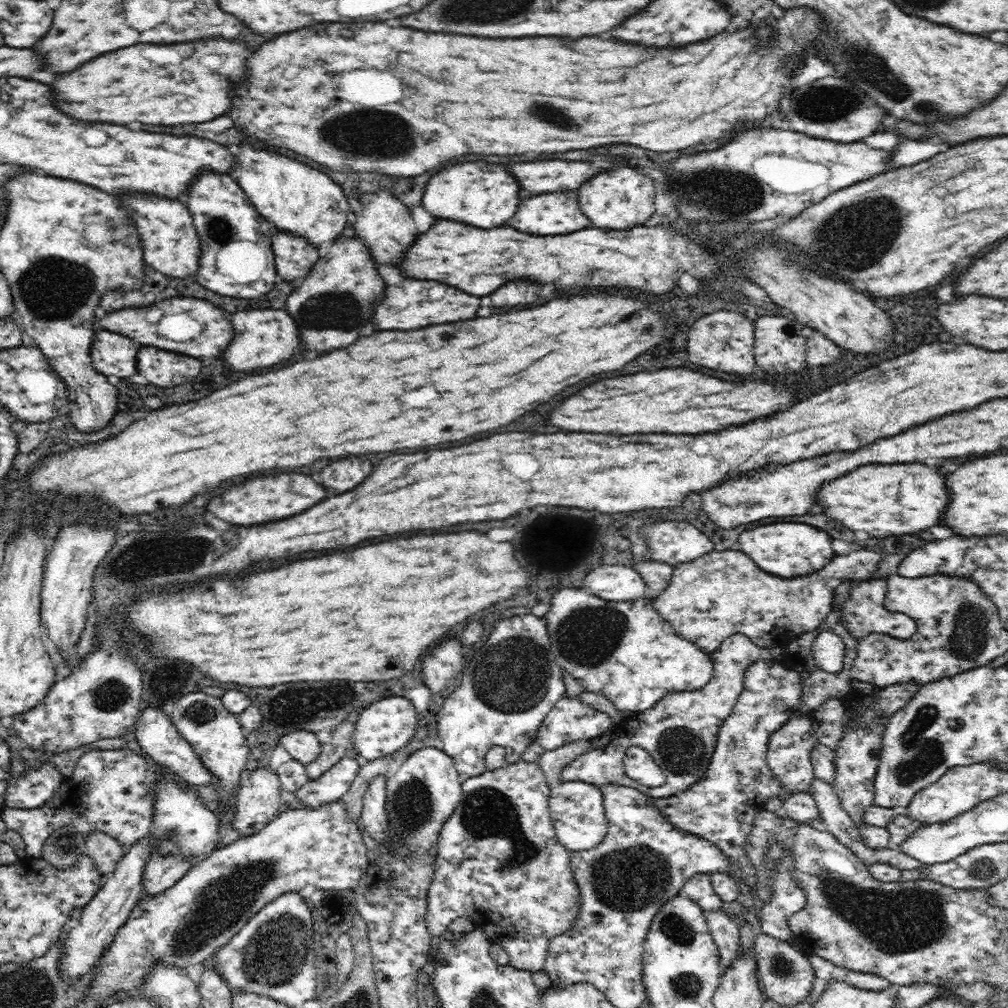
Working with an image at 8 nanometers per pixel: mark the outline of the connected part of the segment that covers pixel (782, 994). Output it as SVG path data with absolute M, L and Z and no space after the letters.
M756 931L752 957L757 964L758 977L764 982L767 997L774 1002L782 1006L796 1006L810 994L814 982L814 967L809 961L808 952L792 946L792 942Z

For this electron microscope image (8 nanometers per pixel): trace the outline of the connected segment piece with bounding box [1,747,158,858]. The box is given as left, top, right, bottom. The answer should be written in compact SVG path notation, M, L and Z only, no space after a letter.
M130 748L114 750L90 749L75 765L74 772L66 777L62 786L48 802L35 809L5 807L1 819L8 829L21 834L25 842L24 857L41 857L46 838L57 828L74 825L84 837L92 832L112 835L120 844L128 848L132 844L149 838L150 824L153 822L153 804L156 793L157 766L147 757L135 754Z

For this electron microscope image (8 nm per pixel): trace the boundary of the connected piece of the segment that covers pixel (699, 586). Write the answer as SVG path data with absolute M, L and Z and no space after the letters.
M738 550L709 552L690 562L673 567L673 575L667 587L656 597L655 606L660 616L667 620L678 636L694 643L708 655L714 653L726 638L732 634L745 634L756 646L780 651L784 644L792 639L813 631L833 610L834 589L845 581L866 580L875 578L875 572L881 561L880 554L860 550L848 556L836 556L830 564L814 574L806 574L802 578L774 578L774 574L766 574L754 566L752 558Z

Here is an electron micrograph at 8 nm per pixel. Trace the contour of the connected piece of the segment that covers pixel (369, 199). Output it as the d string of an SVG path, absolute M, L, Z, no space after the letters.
M378 190L378 194L362 192L355 200L351 217L356 230L355 236L365 242L375 262L380 264L398 266L402 256L418 236L418 228L410 216L410 210L386 190Z

